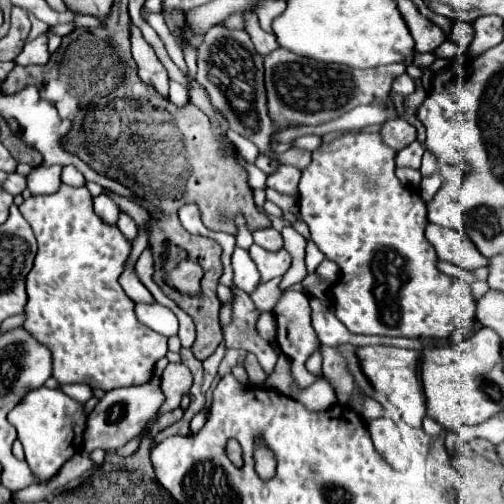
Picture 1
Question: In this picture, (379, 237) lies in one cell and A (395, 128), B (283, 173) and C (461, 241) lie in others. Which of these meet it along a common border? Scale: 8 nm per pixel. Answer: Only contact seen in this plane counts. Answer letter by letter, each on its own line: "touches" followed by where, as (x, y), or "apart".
A: touches (386, 143)
B: touches (298, 183)
C: touches (430, 242)

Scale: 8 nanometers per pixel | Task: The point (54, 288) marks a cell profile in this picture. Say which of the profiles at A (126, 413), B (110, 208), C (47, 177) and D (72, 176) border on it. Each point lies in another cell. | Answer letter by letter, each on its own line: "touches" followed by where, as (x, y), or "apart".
A: touches (130, 385)
B: touches (99, 216)
C: touches (48, 194)
D: touches (72, 185)

